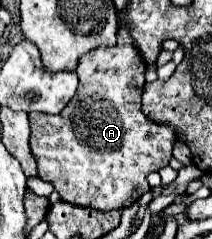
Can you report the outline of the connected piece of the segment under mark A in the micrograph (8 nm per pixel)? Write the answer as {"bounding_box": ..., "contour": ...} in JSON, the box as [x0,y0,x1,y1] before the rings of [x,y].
{"bounding_box":[29,29,175,211],"contour":[[[119,29],[115,47],[95,49],[83,55],[83,59],[79,59],[79,67],[75,71],[79,77],[79,89],[71,99],[71,103],[59,115],[29,113],[29,123],[31,123],[29,145],[31,153],[37,159],[39,177],[43,181],[51,181],[63,201],[99,211],[129,207],[145,191],[149,191],[147,175],[169,165],[173,157],[175,131],[167,125],[153,123],[149,117],[143,115],[141,93],[145,85],[143,79],[145,71],[147,65],[141,59],[137,47],[131,43],[129,33],[125,29]]]}

